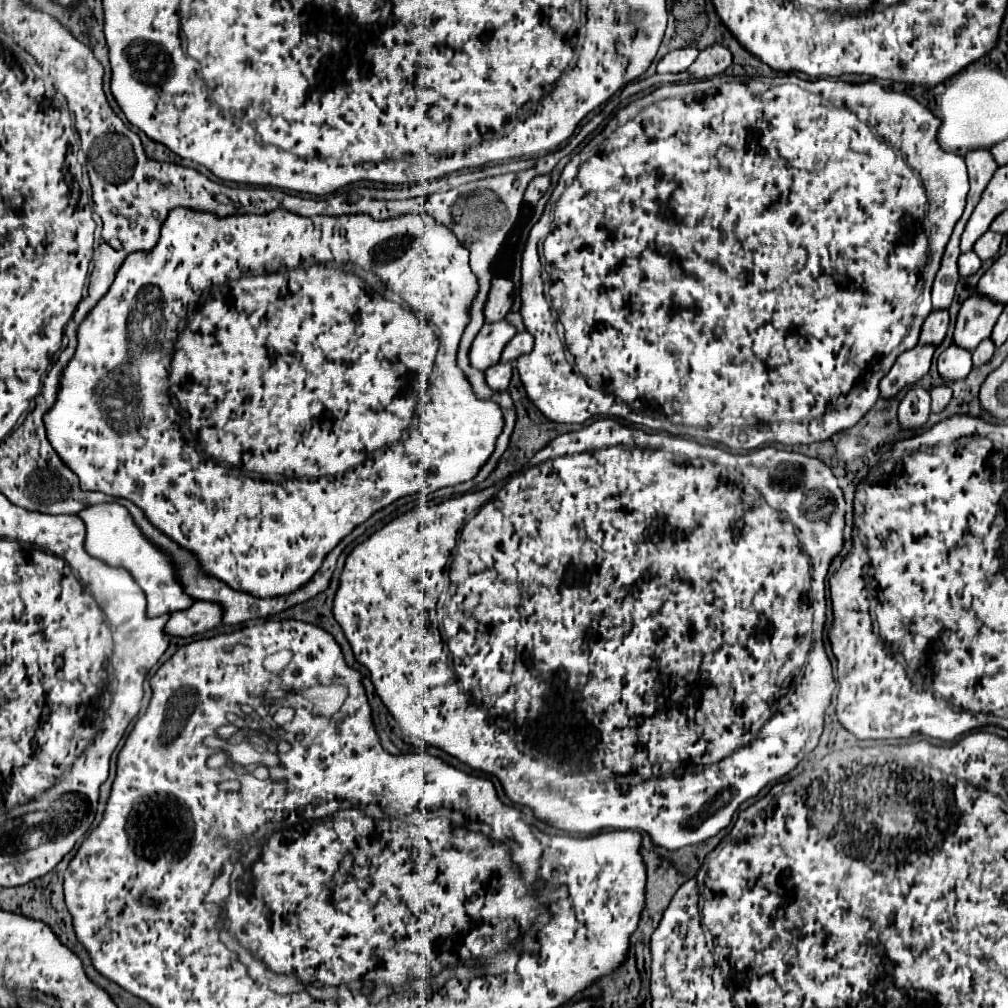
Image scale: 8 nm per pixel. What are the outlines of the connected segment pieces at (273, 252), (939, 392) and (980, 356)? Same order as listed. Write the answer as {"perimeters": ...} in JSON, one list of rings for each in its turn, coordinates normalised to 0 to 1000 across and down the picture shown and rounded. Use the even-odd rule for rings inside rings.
{"perimeters":[[[[174,206],[174,208],[172,208],[172,210],[170,210],[170,212],[168,212],[168,216],[166,216],[166,218],[164,218],[164,222],[162,222],[162,226],[160,226],[160,236],[158,236],[158,242],[156,242],[156,244],[154,244],[154,246],[152,246],[152,248],[150,248],[150,252],[148,252],[148,250],[134,250],[134,252],[130,252],[130,254],[128,254],[128,256],[126,256],[126,258],[124,258],[124,260],[122,260],[122,264],[120,264],[120,266],[118,266],[118,270],[116,270],[116,274],[114,274],[114,280],[112,280],[112,282],[110,282],[110,286],[108,286],[108,290],[106,290],[106,292],[104,292],[104,294],[102,294],[102,296],[100,296],[100,298],[98,298],[98,302],[96,302],[96,304],[94,304],[94,306],[92,306],[92,308],[90,308],[90,310],[88,310],[88,313],[86,313],[86,315],[84,315],[84,317],[82,317],[82,321],[80,321],[80,323],[78,323],[78,329],[76,329],[76,335],[78,335],[78,341],[76,341],[76,349],[74,349],[74,353],[72,353],[72,357],[70,357],[70,359],[68,359],[68,363],[66,363],[66,365],[64,365],[64,369],[63,369],[63,375],[61,375],[61,387],[59,387],[59,391],[57,391],[57,399],[55,399],[55,403],[53,403],[53,405],[51,405],[51,407],[49,407],[49,409],[47,409],[47,411],[45,411],[45,425],[47,425],[47,435],[49,435],[49,438],[51,438],[51,442],[53,442],[53,444],[55,444],[55,448],[57,448],[57,450],[59,450],[59,452],[61,452],[61,454],[63,454],[63,456],[64,456],[64,460],[66,460],[66,462],[68,462],[68,464],[70,464],[70,466],[72,466],[72,468],[74,468],[74,470],[76,470],[76,472],[78,472],[78,476],[80,476],[80,484],[82,484],[82,486],[98,486],[98,488],[104,488],[104,490],[110,490],[110,492],[122,492],[122,494],[126,494],[126,496],[132,496],[132,498],[134,498],[134,500],[136,500],[136,502],[138,502],[138,504],[142,504],[142,508],[144,508],[144,512],[146,512],[146,514],[148,514],[148,516],[150,516],[150,518],[152,518],[152,520],[154,520],[154,522],[156,522],[156,524],[158,524],[158,526],[162,526],[162,528],[164,528],[164,530],[166,530],[166,532],[168,532],[168,534],[172,534],[172,536],[174,536],[174,538],[176,538],[176,540],[180,540],[180,542],[182,542],[182,544],[186,544],[186,546],[189,546],[189,548],[193,548],[193,550],[195,550],[195,554],[197,554],[197,558],[199,558],[199,562],[201,562],[201,565],[203,565],[203,567],[205,567],[205,569],[211,569],[211,571],[215,571],[215,573],[217,573],[217,575],[221,575],[221,577],[225,577],[225,579],[227,579],[227,581],[229,581],[229,583],[233,583],[233,585],[243,585],[243,587],[247,587],[247,589],[253,589],[253,591],[257,591],[257,593],[271,593],[271,591],[283,591],[283,589],[289,589],[289,587],[291,587],[291,585],[295,585],[295,583],[299,583],[299,581],[301,581],[301,579],[303,579],[303,577],[307,577],[307,575],[309,575],[309,569],[313,569],[313,567],[314,567],[314,565],[316,565],[316,562],[318,562],[318,560],[320,560],[320,554],[322,554],[322,552],[324,552],[324,550],[326,550],[326,548],[328,548],[328,546],[330,546],[330,544],[332,544],[332,542],[334,542],[334,540],[336,540],[336,538],[338,538],[338,536],[340,536],[340,534],[342,534],[342,532],[344,532],[344,530],[346,530],[346,528],[348,528],[348,526],[350,526],[350,524],[352,524],[352,522],[356,522],[356,520],[358,520],[358,518],[362,518],[362,516],[364,516],[364,514],[366,514],[366,512],[368,512],[368,510],[372,510],[372,508],[374,508],[374,506],[378,506],[378,504],[382,504],[382,502],[386,502],[386,500],[388,500],[388,498],[392,498],[392,496],[394,496],[394,494],[398,494],[398,492],[404,492],[404,490],[414,490],[414,489],[422,489],[422,490],[423,490],[423,491],[425,491],[425,490],[427,490],[427,489],[429,489],[429,488],[431,488],[431,487],[433,487],[433,486],[436,486],[436,484],[439,484],[439,482],[451,482],[451,480],[457,480],[457,478],[463,478],[463,476],[467,476],[467,474],[469,474],[469,472],[471,472],[471,470],[473,470],[473,468],[475,468],[475,464],[477,464],[477,462],[479,462],[479,460],[481,460],[481,458],[483,458],[483,454],[485,454],[485,452],[487,452],[487,450],[489,450],[489,446],[491,446],[491,437],[493,437],[493,433],[495,433],[495,431],[497,431],[497,427],[499,427],[499,411],[497,411],[497,405],[495,405],[495,403],[493,403],[493,401],[491,401],[491,399],[485,399],[485,397],[475,397],[475,395],[471,395],[471,391],[469,391],[469,389],[467,389],[467,387],[465,387],[465,381],[463,381],[463,375],[461,375],[461,371],[459,371],[459,369],[457,369],[457,367],[455,367],[455,365],[453,365],[453,363],[451,363],[451,351],[453,351],[453,339],[455,339],[455,337],[457,337],[457,331],[459,331],[459,327],[461,327],[461,323],[459,323],[459,319],[451,319],[451,315],[439,315],[439,312],[432,312],[432,308],[436,308],[436,304],[432,304],[432,300],[439,300],[439,304],[443,304],[443,308],[447,308],[447,304],[451,304],[451,308],[455,308],[455,310],[457,310],[457,312],[461,312],[461,319],[465,319],[465,312],[463,312],[463,308],[465,308],[465,304],[463,304],[463,302],[465,302],[465,300],[467,300],[467,296],[471,296],[471,290],[473,290],[473,276],[471,276],[471,272],[469,272],[469,270],[467,270],[467,266],[465,266],[465,248],[463,248],[463,246],[461,246],[461,244],[459,244],[459,242],[457,242],[457,240],[455,240],[455,238],[453,238],[453,236],[451,236],[451,234],[449,234],[449,232],[447,232],[447,228],[443,228],[443,226],[441,226],[441,224],[438,224],[438,222],[434,222],[434,220],[432,220],[432,218],[430,218],[430,216],[426,216],[426,214],[420,214],[420,212],[406,212],[406,214],[396,214],[396,216],[388,216],[388,218],[370,218],[370,216],[368,216],[368,214],[364,214],[364,212],[348,212],[348,214],[332,214],[332,216],[330,216],[330,214],[309,214],[309,216],[303,216],[303,214],[297,214],[297,212],[287,212],[287,210],[283,210],[283,208],[273,208],[273,210],[269,210],[269,212],[261,212],[261,214],[255,214],[255,212],[243,212],[243,214],[225,214],[225,216],[215,216],[215,214],[211,214],[211,212],[201,212],[201,210],[189,210],[189,208],[186,208],[186,206]],[[342,262],[350,262],[350,264],[356,264],[356,266],[360,266],[360,268],[368,268],[368,270],[370,270],[370,272],[374,272],[374,274],[376,274],[376,276],[378,276],[378,278],[380,278],[380,284],[382,284],[382,286],[384,286],[384,288],[388,288],[388,290],[394,290],[394,292],[396,292],[396,294],[398,294],[398,298],[400,298],[400,304],[402,304],[402,306],[400,306],[400,304],[398,304],[398,302],[396,302],[396,300],[388,300],[388,298],[382,298],[382,296],[380,296],[380,294],[376,294],[376,292],[374,292],[374,290],[370,290],[370,288],[368,288],[368,286],[364,286],[364,284],[362,284],[362,280],[360,280],[360,278],[358,278],[358,276],[356,276],[356,274],[354,274],[354,272],[352,272],[352,270],[342,270]],[[225,270],[261,270],[261,272],[245,272],[245,274],[239,274],[239,276],[235,276],[235,278],[227,278],[227,274],[225,274]],[[404,306],[408,306],[408,308],[410,308],[410,310],[414,310],[414,313],[416,313],[416,315],[420,315],[420,317],[424,317],[424,319],[430,319],[430,321],[432,321],[432,325],[434,325],[434,331],[436,331],[436,339],[434,339],[434,333],[432,333],[432,331],[430,331],[430,329],[428,329],[428,327],[426,327],[426,325],[424,325],[424,323],[422,323],[422,321],[420,321],[420,319],[418,319],[418,317],[416,317],[416,315],[414,315],[414,313],[412,313],[412,312],[410,312],[410,310],[408,310],[408,308],[404,308]],[[189,308],[193,308],[193,313],[191,313],[191,317],[189,317],[189,319],[188,319],[188,321],[186,321],[186,325],[184,325],[184,327],[182,327],[182,329],[178,329],[178,323],[182,323],[182,315],[186,315],[186,312],[189,312]],[[170,351],[174,351],[174,353],[172,353],[172,363],[170,363],[170,371],[168,371],[168,389],[170,389],[170,391],[172,391],[172,393],[174,393],[174,395],[176,395],[176,397],[178,397],[178,403],[180,403],[180,405],[178,405],[178,409],[180,409],[180,411],[182,411],[182,413],[184,413],[184,419],[186,419],[186,421],[188,421],[188,427],[189,427],[189,429],[191,429],[191,431],[193,431],[193,435],[191,435],[191,437],[186,437],[186,435],[184,435],[184,429],[182,429],[182,427],[180,427],[180,425],[178,425],[178,409],[176,409],[176,407],[174,407],[174,399],[170,399],[170,391],[166,391],[166,363],[168,363],[168,361],[170,361]],[[416,369],[424,369],[424,371],[428,371],[428,381],[426,381],[426,387],[424,387],[424,401],[422,401],[422,403],[420,403],[420,399],[422,399],[422,387],[416,387],[416,385],[414,385],[414,371],[416,371]],[[414,401],[418,401],[418,403],[420,403],[420,407],[416,407],[416,423],[414,423],[414,425],[408,425],[408,427],[406,427],[406,431],[404,431],[404,435],[402,435],[402,437],[398,437],[398,438],[394,438],[394,437],[396,437],[396,433],[398,433],[398,425],[406,425],[406,423],[408,423],[408,415],[410,415],[410,413],[412,413],[412,407],[410,407],[410,405],[412,405],[412,403],[414,403]]],[[[930,383],[922,391],[924,391],[924,407],[926,409],[934,409],[943,397],[943,387],[939,383]]],[[[981,335],[975,337],[975,339],[967,345],[967,349],[965,349],[965,363],[973,363],[973,361],[981,359],[981,355],[985,353],[985,349],[987,349],[985,339],[983,339]]]]}

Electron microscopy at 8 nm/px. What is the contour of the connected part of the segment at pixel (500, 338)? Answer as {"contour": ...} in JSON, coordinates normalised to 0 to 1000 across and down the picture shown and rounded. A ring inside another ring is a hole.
{"contour":[[[501,317],[481,321],[475,327],[475,331],[471,333],[471,337],[467,341],[467,347],[465,347],[467,363],[471,363],[473,367],[483,367],[485,363],[493,361],[501,341],[509,333],[511,333],[511,325]]]}

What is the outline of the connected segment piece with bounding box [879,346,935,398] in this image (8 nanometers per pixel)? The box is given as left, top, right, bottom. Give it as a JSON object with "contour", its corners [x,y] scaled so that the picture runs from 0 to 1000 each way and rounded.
{"contour":[[[908,343],[896,349],[890,355],[888,363],[882,367],[882,371],[876,375],[876,379],[872,379],[874,395],[886,395],[896,385],[912,379],[922,369],[926,349],[928,349],[928,343]]]}

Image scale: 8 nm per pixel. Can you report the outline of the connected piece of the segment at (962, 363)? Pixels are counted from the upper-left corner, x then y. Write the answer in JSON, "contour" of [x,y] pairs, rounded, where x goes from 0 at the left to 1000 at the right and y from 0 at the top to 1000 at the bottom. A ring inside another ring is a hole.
{"contour":[[[941,343],[930,355],[930,369],[938,379],[947,379],[963,369],[963,349],[951,343]]]}

